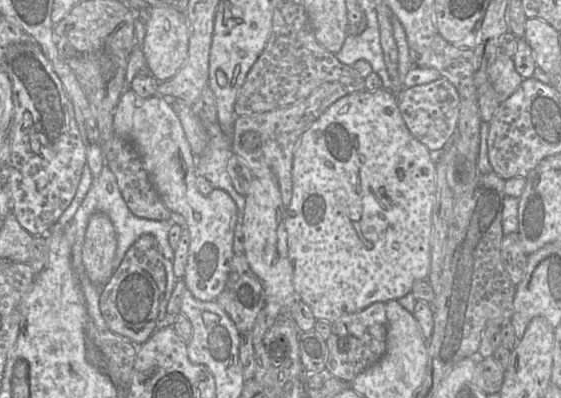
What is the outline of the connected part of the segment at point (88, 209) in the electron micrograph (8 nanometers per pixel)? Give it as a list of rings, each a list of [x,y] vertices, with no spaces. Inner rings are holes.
[[[104,165],[98,177],[93,178],[92,185],[87,195],[85,196],[84,200],[82,201],[81,205],[79,206],[78,210],[76,211],[75,215],[73,216],[72,220],[64,228],[64,235],[68,239],[70,245],[72,246],[71,264],[75,274],[78,277],[81,289],[85,297],[89,321],[91,321],[95,326],[97,326],[101,330],[108,329],[99,308],[99,296],[101,293],[101,286],[96,286],[91,282],[91,280],[86,274],[82,262],[82,247],[85,238],[86,228],[90,216],[96,212],[102,212],[109,217],[117,235],[117,248],[113,260],[113,272],[118,268],[118,266],[122,262],[128,249],[142,235],[151,234],[156,238],[160,252],[165,258],[164,266],[166,270],[166,279],[167,279],[166,289],[159,304],[158,321],[163,320],[166,313],[168,301],[174,291],[177,281],[180,279],[177,278],[176,275],[174,274],[173,270],[174,250],[172,249],[168,239],[169,229],[171,225],[175,223],[169,220],[164,220],[164,221],[148,220],[145,218],[140,218],[135,216],[130,211],[130,209],[128,208],[126,202],[122,197],[114,173],[110,170],[110,168],[107,165]]]

